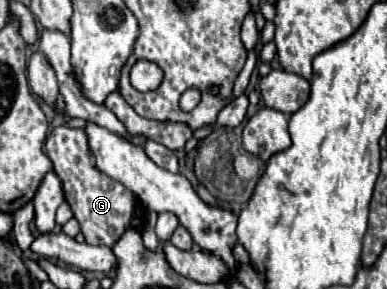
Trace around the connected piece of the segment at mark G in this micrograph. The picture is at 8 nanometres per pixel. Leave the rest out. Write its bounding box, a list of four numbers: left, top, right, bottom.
[45,124,139,246]

